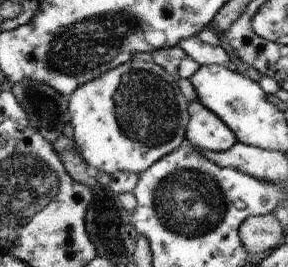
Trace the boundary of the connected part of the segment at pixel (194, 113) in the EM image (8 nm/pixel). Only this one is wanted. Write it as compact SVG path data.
M191 102L191 122L187 126L187 141L191 146L225 152L238 143L233 130L225 124L221 117L215 116L201 102Z

